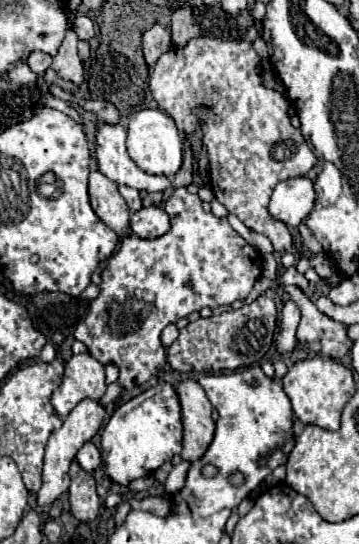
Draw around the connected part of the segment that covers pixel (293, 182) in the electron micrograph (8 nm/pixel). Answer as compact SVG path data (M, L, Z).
M296 177L276 185L270 201L270 213L276 219L284 221L288 227L298 227L308 217L312 205L314 205L312 181L306 177Z

